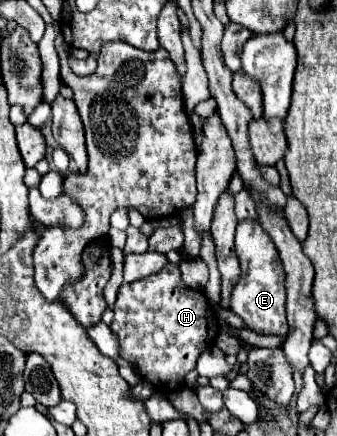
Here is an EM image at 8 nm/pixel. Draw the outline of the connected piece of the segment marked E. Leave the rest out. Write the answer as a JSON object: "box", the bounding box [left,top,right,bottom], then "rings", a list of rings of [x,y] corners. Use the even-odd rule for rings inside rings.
{"box":[229,218,287,336],"rings":[[[249,218],[239,220],[237,232],[235,232],[235,254],[241,264],[241,280],[231,292],[229,308],[245,322],[247,330],[253,330],[265,336],[269,334],[285,336],[287,334],[285,270],[275,244],[271,242],[269,234],[265,234],[259,220],[249,220]]]}

